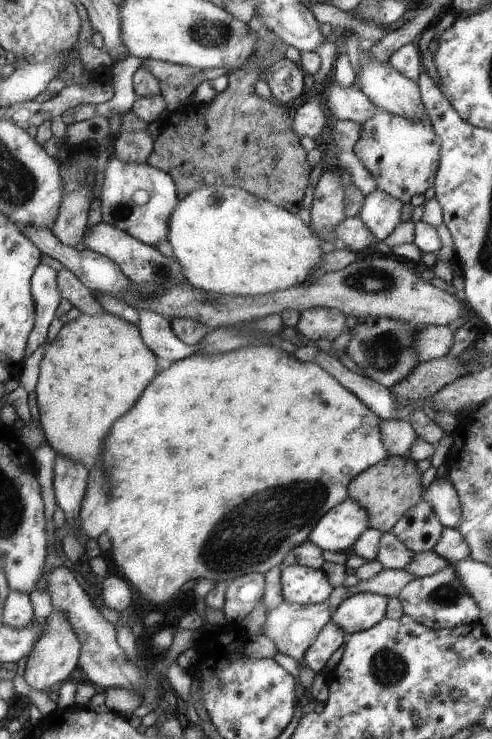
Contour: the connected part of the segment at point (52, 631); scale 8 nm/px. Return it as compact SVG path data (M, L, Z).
M60 610L52 611L52 614L46 618L46 628L42 638L37 642L36 647L30 651L24 661L25 672L24 680L30 688L34 690L52 690L54 684L59 684L68 680L70 672L78 668L81 656L81 640L79 640L72 622L68 620L66 612Z

